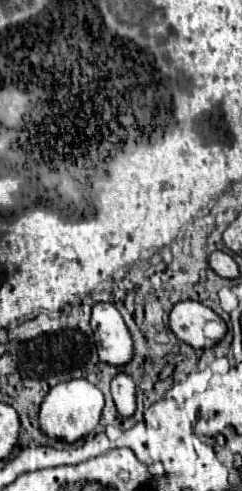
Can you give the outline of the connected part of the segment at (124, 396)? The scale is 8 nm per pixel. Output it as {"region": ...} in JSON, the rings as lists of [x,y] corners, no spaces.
{"region":[[[117,373],[111,381],[111,395],[117,405],[117,411],[123,417],[131,417],[135,413],[135,383],[129,375]]]}

